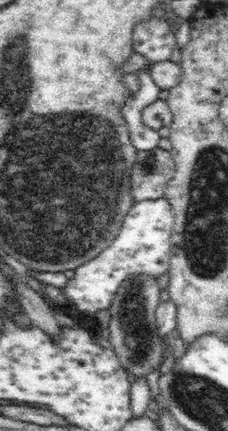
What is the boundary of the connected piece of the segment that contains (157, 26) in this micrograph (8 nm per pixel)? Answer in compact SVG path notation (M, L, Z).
M155 16L135 24L135 30L131 34L133 52L145 56L150 66L169 60L176 46L175 33L171 31L169 24Z

